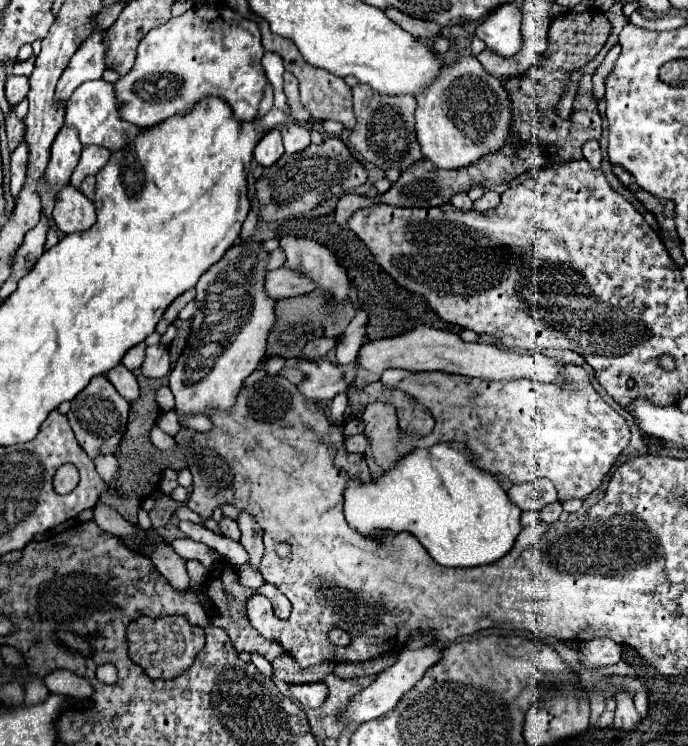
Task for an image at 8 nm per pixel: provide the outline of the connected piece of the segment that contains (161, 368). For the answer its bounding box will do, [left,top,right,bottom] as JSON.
[142,346,170,378]

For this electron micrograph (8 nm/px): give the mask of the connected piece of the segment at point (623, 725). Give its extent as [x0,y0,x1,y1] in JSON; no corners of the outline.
[614,694,640,730]

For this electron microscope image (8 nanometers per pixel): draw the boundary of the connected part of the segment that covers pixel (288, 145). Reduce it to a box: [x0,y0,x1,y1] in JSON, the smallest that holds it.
[280,122,310,154]

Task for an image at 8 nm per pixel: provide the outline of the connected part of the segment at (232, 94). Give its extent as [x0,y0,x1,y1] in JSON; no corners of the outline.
[116,6,268,128]

